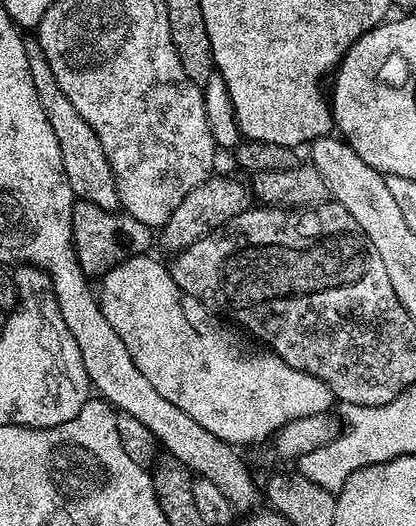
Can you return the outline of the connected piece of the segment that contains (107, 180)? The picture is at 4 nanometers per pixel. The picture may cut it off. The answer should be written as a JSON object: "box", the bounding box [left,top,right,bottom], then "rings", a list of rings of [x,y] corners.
{"box":[23,39,119,209],"rings":[[[24,39],[23,45],[29,58],[29,74],[33,74],[33,87],[37,90],[37,98],[41,98],[41,110],[45,110],[49,126],[53,126],[53,134],[57,134],[57,146],[61,146],[61,163],[65,166],[65,178],[69,178],[73,194],[80,200],[93,202],[93,206],[118,209],[119,191],[115,185],[115,175],[109,166],[109,158],[101,146],[101,138],[93,134],[93,126],[89,126],[89,122],[85,122],[81,114],[77,114],[77,106],[73,106],[73,102],[65,98],[65,90],[57,86],[57,78],[53,78],[53,70],[38,39]]]}

